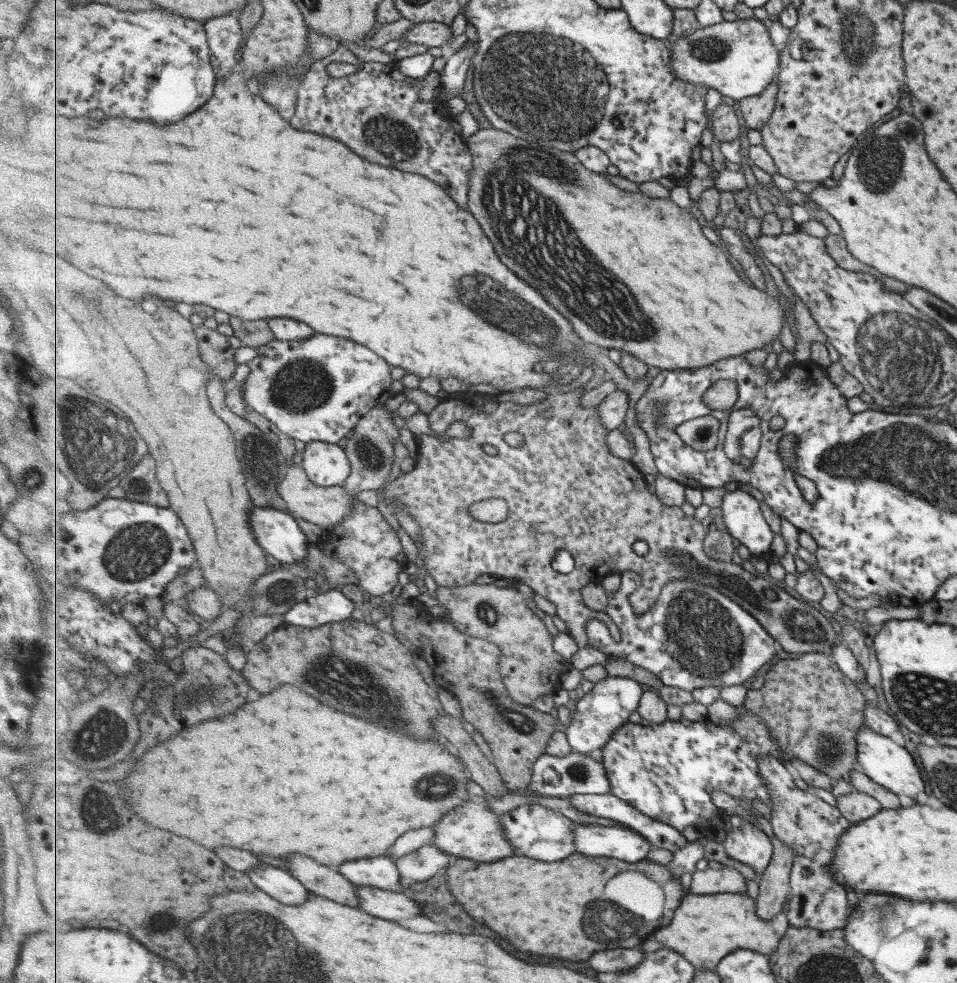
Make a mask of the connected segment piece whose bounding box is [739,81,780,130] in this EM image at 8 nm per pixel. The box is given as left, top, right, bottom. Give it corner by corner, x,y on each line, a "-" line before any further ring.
773,82
760,95
739,102
741,113
748,129
762,130
773,118
778,100
779,85

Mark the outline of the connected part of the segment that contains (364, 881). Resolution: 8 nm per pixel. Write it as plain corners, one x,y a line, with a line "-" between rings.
387,854
365,860
350,861
338,870
358,886
375,886
405,893
405,879
399,875
397,863

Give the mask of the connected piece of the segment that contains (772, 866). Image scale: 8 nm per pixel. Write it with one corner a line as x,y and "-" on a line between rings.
773,836
774,855
763,876
758,878
757,915
771,921
779,914
791,892
790,878
795,863
795,846
791,847
779,836

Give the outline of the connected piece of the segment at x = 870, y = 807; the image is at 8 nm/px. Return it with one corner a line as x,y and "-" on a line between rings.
855,790
838,796
836,807
839,809
841,816
848,820
851,825
873,816
882,809
873,797

